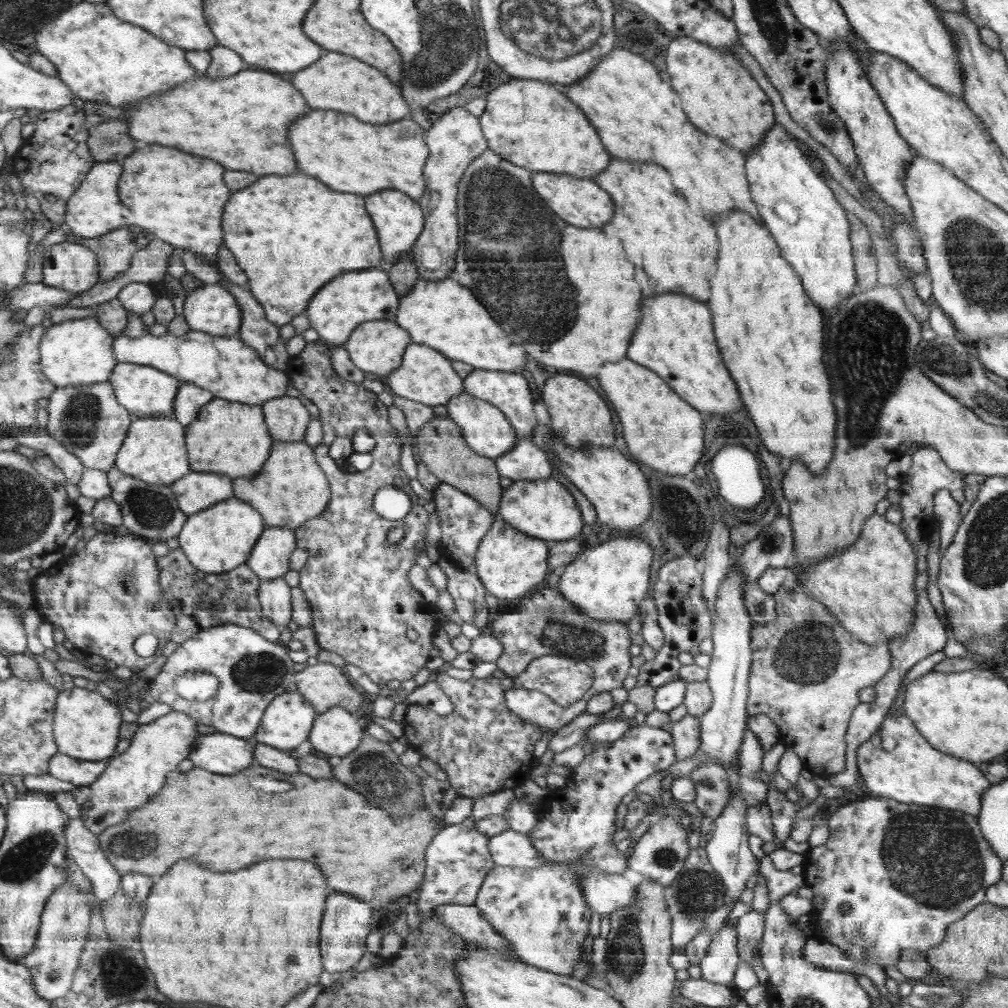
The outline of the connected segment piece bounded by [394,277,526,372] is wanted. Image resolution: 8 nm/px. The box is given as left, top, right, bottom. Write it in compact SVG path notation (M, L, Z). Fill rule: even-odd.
M449 277L439 282L419 279L412 291L400 298L394 321L407 330L411 343L432 346L452 361L466 362L475 369L512 372L526 362L522 346L506 340L502 328L492 320L476 296Z

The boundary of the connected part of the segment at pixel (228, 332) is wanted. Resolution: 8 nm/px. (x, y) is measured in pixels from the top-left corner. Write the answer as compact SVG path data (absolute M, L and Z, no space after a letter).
M204 284L187 299L185 313L191 330L214 336L238 336L243 314L235 294L221 284Z

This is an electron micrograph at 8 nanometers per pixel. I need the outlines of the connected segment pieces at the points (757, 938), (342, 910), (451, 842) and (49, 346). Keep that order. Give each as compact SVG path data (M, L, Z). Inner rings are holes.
M750 910L737 919L736 937L738 937L739 958L751 964L753 956L758 954L760 943L763 942L763 932L766 930L766 914Z
M333 892L332 900L328 900L328 916L324 916L324 936L320 936L320 940L324 940L324 968L328 972L352 970L352 966L356 966L364 956L364 942L370 932L372 913L367 901L343 892Z
M470 818L465 819L462 824L445 827L432 839L426 852L426 879L418 888L420 898L416 905L420 910L420 922L426 921L433 909L440 905L470 906L477 901L488 872L497 865L490 855L488 840L489 836L478 832Z
M98 315L54 324L41 344L43 370L58 387L108 382L121 363L116 356L116 340Z

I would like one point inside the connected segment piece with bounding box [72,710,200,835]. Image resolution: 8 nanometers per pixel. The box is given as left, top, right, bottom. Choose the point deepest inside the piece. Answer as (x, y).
(133, 779)

